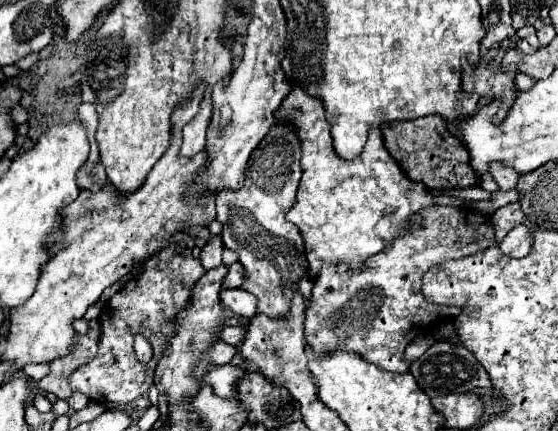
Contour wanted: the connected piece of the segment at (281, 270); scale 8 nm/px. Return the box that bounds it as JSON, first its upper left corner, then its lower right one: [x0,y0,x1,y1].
[216,124,312,318]

